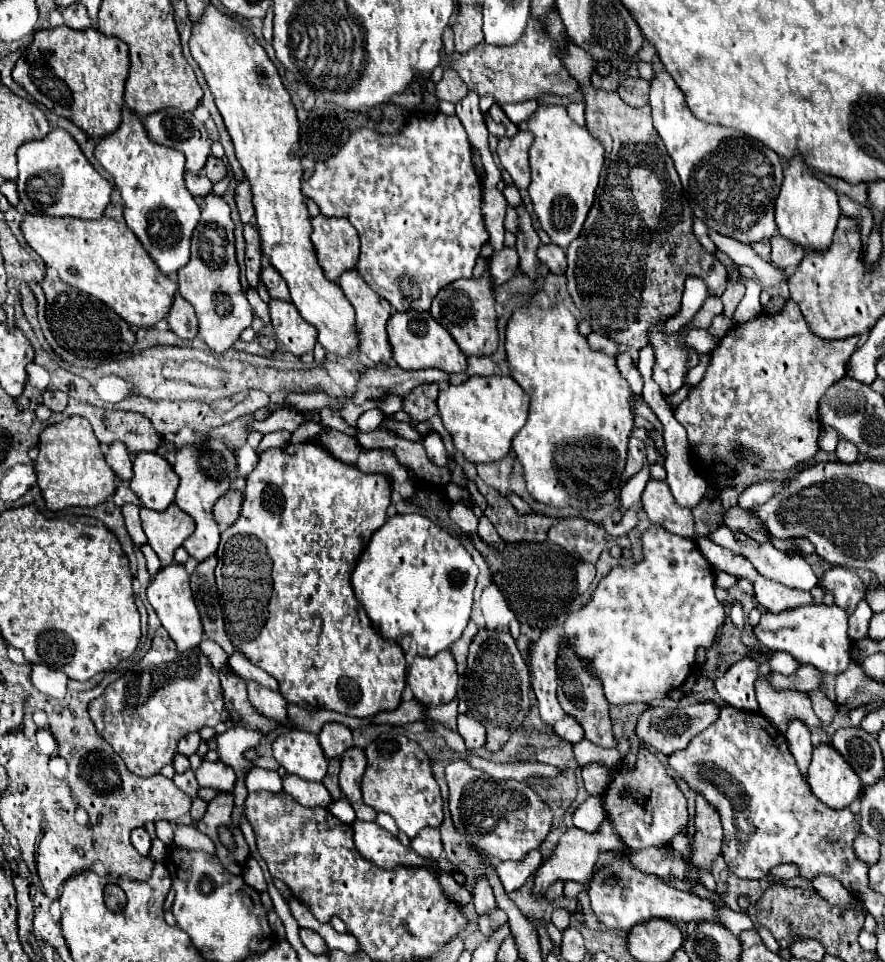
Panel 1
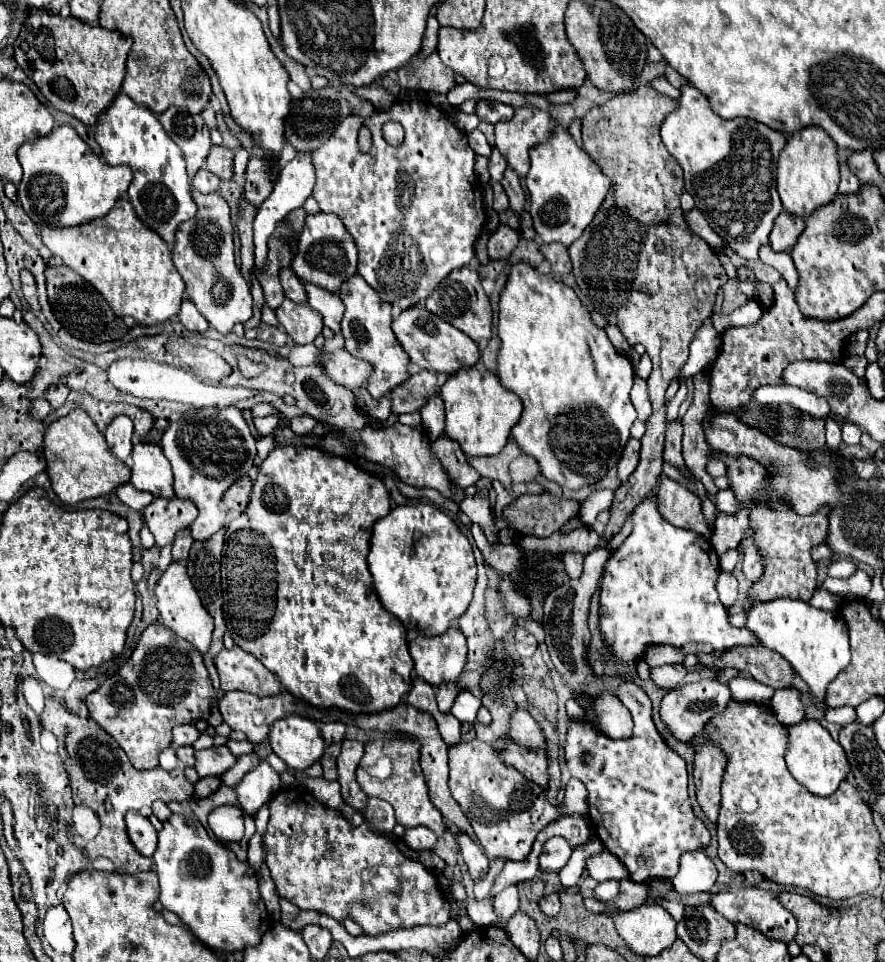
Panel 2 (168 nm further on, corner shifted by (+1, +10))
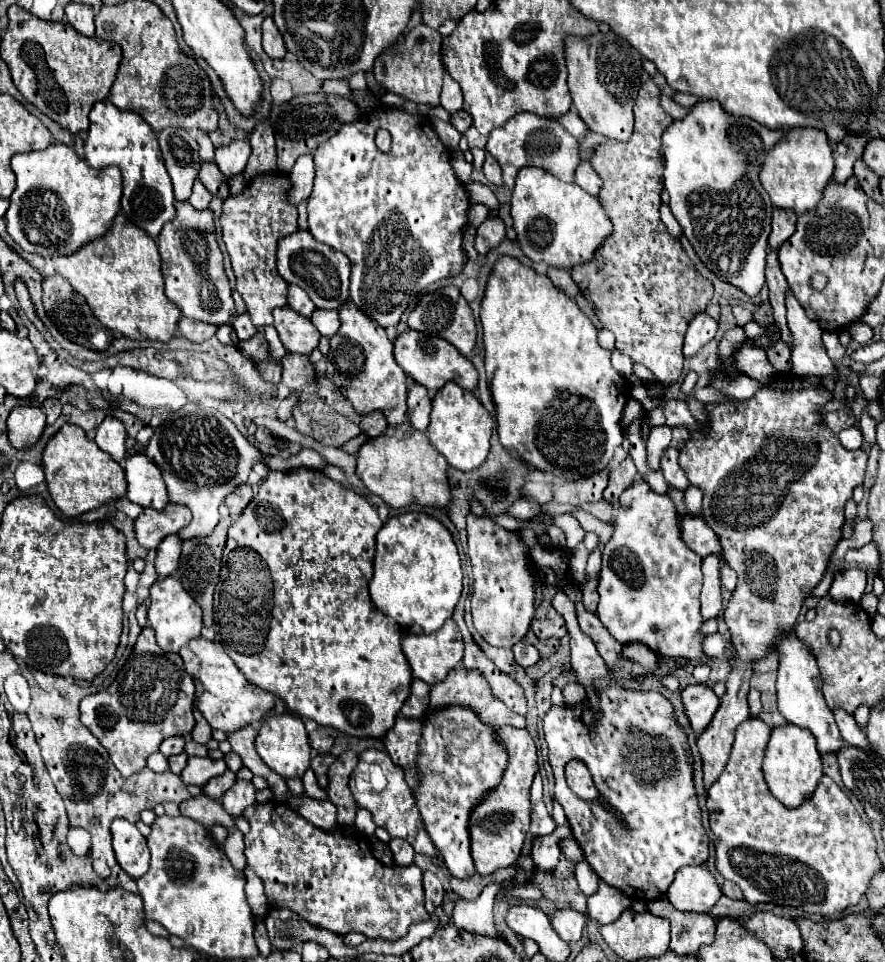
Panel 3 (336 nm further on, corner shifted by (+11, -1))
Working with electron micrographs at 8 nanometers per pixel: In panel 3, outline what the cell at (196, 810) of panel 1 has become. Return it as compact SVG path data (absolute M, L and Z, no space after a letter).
M227 769L227 773L211 779L207 785L203 785L203 795L211 799L221 799L221 795L235 783L235 773Z

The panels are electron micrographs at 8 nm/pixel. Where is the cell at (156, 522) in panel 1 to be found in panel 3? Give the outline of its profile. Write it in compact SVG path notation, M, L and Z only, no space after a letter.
M169 503L163 511L145 509L135 519L135 535L145 549L155 549L163 541L163 537L179 533L185 525L189 525L189 521L191 511L185 505Z

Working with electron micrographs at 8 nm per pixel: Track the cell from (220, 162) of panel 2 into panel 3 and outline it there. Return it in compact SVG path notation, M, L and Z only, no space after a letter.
M209 161L201 165L199 171L199 181L207 187L207 191L219 199L227 199L229 197L229 185L227 185L227 177L219 171L219 167Z

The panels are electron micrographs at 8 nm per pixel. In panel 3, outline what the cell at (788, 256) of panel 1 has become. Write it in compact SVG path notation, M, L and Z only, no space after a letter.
M773 209L773 223L771 223L771 235L769 235L769 249L779 249L793 233L795 233L797 215L791 211Z

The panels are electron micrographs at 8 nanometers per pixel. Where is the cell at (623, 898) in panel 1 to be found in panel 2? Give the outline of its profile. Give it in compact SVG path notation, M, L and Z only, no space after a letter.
M735 888L735 892L715 894L713 900L711 900L711 906L715 906L733 924L741 922L741 924L753 926L759 932L763 932L769 940L777 940L777 942L789 944L795 938L795 934L797 934L795 916L787 908L783 908L783 904L771 892L761 890L761 888Z

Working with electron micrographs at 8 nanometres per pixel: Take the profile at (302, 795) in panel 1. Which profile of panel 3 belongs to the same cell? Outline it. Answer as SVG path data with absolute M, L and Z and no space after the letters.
M307 769L303 775L303 787L305 787L305 795L309 795L311 799L327 799L327 793L317 785L317 779L311 769Z

